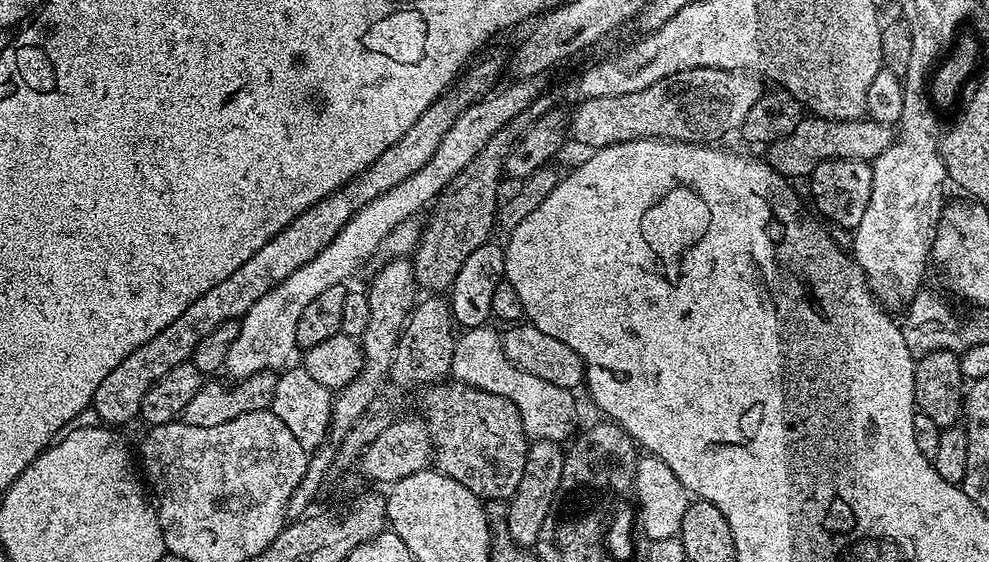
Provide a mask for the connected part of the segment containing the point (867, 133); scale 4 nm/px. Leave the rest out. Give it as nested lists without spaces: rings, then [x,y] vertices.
[[[809,115],[798,122],[786,138],[767,145],[768,165],[783,176],[811,177],[812,172],[823,160],[866,160],[873,161],[893,142],[894,128],[891,124],[874,122],[867,118],[858,120],[823,120],[820,116]]]

